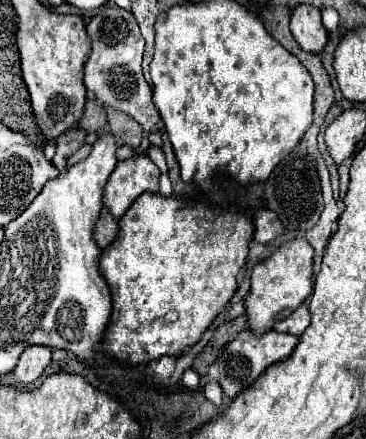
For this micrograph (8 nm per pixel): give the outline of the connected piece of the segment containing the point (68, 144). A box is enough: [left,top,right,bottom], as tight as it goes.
[53,129,85,171]

